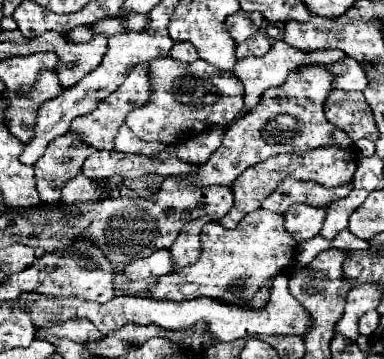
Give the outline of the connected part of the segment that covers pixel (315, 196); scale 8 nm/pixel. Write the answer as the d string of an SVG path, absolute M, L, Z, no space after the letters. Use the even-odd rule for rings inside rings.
M287 179L287 181L281 181L279 187L275 189L275 193L263 201L263 207L269 211L275 211L275 213L281 213L281 215L287 213L287 209L291 209L291 205L297 205L297 203L327 207L333 201L347 197L349 191L351 191L351 183L341 185L337 189L327 189L319 183Z

